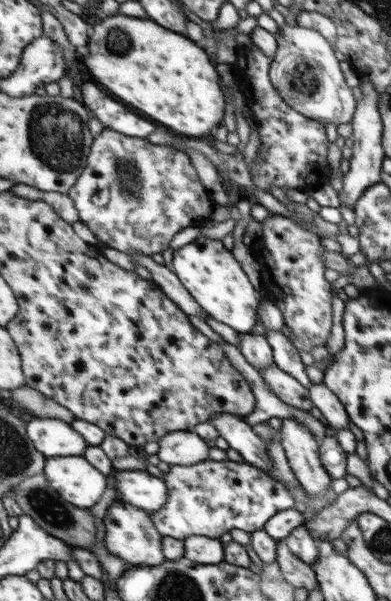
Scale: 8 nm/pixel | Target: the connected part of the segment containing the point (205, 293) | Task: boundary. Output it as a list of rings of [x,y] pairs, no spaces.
[[[197,236],[192,242],[175,250],[172,267],[210,317],[239,333],[253,331],[259,320],[259,292],[223,241]]]

